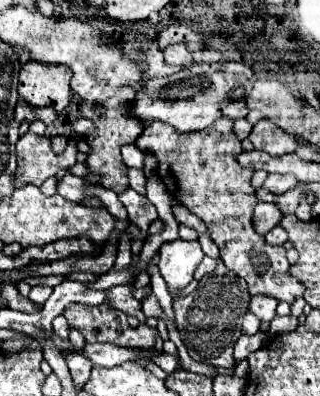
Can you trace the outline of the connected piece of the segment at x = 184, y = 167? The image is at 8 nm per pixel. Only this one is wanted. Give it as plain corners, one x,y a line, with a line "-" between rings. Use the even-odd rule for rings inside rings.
221,119
207,129
191,133
177,133
171,125
153,121
135,143
141,151
151,151
157,157
157,175
167,185
169,193
207,225
225,267
247,281
251,297
267,295
285,303
303,297
303,283
289,273
291,263
285,257
285,249
261,243
261,235
253,229
251,207
257,203
253,195
255,189
249,185
251,171
237,163
237,155
243,149
233,133
231,119

